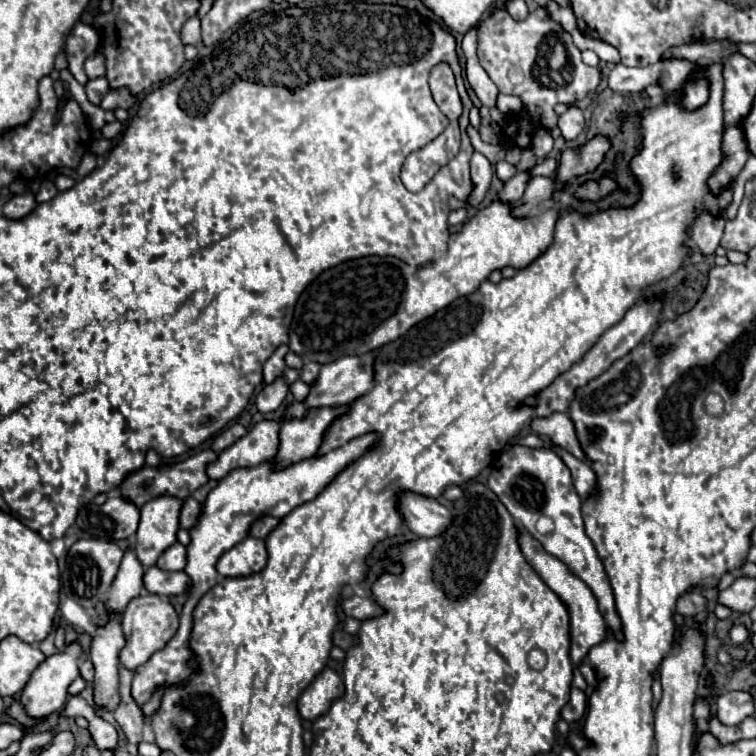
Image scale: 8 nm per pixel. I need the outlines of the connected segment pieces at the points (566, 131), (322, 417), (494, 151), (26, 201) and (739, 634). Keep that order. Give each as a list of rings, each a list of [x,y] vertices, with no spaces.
[[[569,107],[561,117],[559,117],[559,129],[565,141],[573,141],[579,137],[579,133],[585,129],[585,117],[579,107]]]
[[[349,405],[337,407],[337,409],[311,409],[305,419],[291,419],[281,423],[281,447],[277,449],[277,455],[269,459],[273,469],[285,469],[293,463],[311,459],[319,445],[323,431],[331,425],[331,421],[345,413]]]
[[[469,125],[469,127],[467,127],[467,135],[469,135],[471,145],[475,147],[475,151],[483,153],[483,155],[493,163],[493,165],[495,165],[497,161],[505,159],[505,149],[503,149],[501,145],[489,145],[489,143],[483,143],[483,141],[481,141],[481,137],[479,137],[479,133],[477,133],[477,129],[475,129],[473,125]]]
[[[31,193],[25,195],[15,195],[9,203],[5,203],[3,207],[3,215],[7,219],[23,219],[25,215],[29,215],[33,209],[37,207],[37,201]]]
[[[733,625],[733,627],[731,627],[729,637],[731,637],[731,641],[733,641],[733,643],[741,645],[741,643],[745,643],[745,641],[749,639],[749,629],[747,629],[745,625]]]

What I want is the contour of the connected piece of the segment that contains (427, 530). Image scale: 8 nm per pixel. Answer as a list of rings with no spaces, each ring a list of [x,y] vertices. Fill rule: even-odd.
[[[403,493],[399,499],[399,509],[403,513],[405,527],[409,527],[419,537],[441,535],[441,531],[449,527],[449,519],[453,519],[447,507],[443,507],[435,499],[415,493]]]

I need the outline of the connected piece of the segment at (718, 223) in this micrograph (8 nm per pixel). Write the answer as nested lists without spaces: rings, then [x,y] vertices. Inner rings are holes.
[[[701,213],[691,227],[691,243],[695,245],[695,249],[703,255],[715,253],[723,235],[723,225],[725,225],[723,215],[713,217],[709,213]]]

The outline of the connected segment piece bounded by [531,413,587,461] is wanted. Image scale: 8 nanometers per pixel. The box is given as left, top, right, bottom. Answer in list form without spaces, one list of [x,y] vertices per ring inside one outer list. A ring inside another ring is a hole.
[[[553,413],[545,419],[537,419],[533,417],[531,419],[531,429],[533,433],[537,435],[545,435],[549,437],[555,445],[567,449],[571,455],[575,455],[577,459],[585,459],[581,447],[579,447],[579,441],[575,437],[575,427],[573,427],[573,421],[569,419],[567,413]]]

